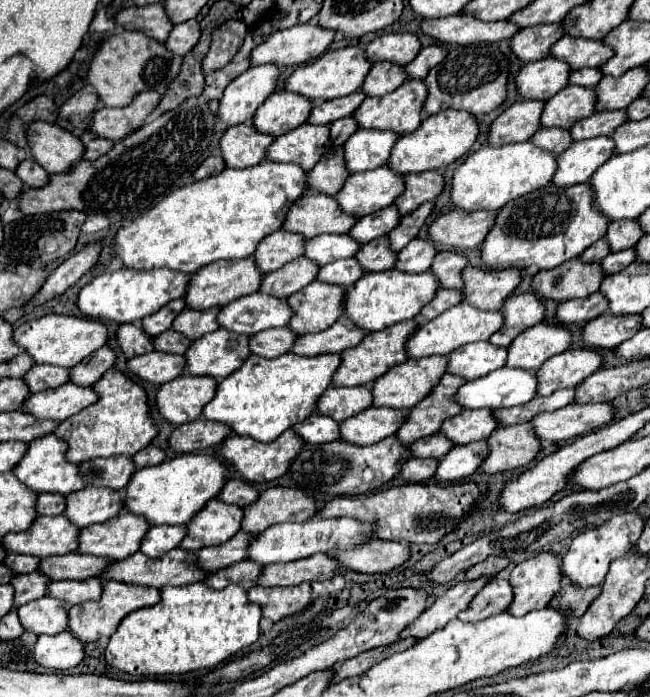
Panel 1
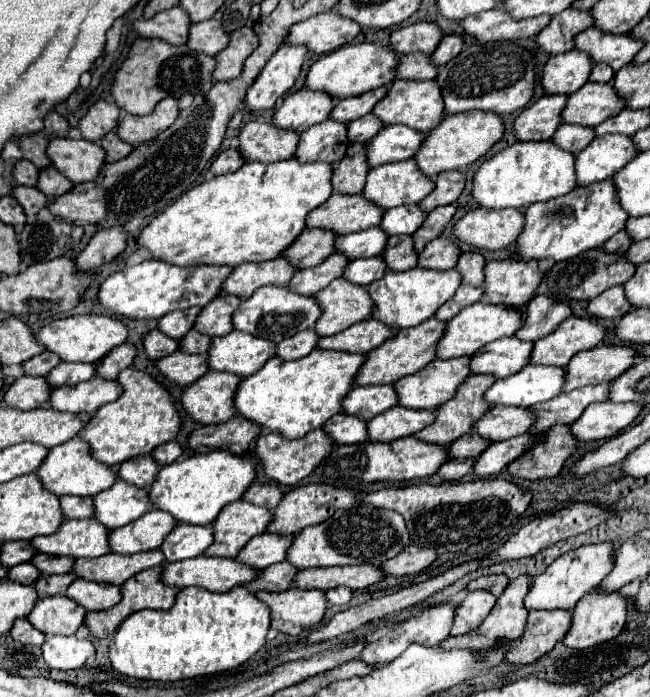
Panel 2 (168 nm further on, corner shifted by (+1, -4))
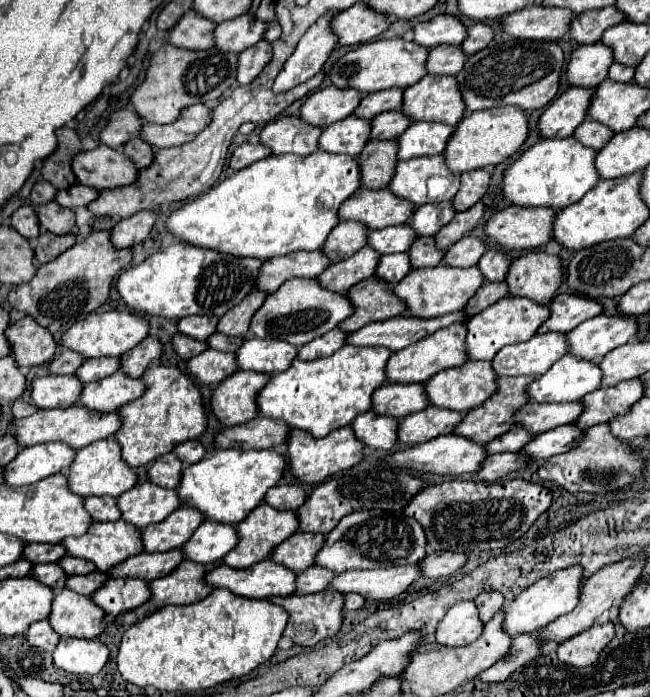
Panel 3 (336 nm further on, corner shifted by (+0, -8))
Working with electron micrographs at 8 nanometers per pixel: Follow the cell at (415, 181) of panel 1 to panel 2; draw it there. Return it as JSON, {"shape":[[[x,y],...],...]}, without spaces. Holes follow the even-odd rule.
{"shape":[[[458,170],[452,172],[440,172],[436,182],[434,182],[434,190],[422,198],[418,202],[418,208],[424,208],[424,212],[430,212],[436,206],[444,206],[444,204],[452,204],[458,200],[462,188],[464,188],[464,174]]]}

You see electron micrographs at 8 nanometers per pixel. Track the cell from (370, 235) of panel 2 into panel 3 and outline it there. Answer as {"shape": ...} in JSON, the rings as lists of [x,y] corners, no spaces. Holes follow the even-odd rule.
{"shape":[[[403,224],[371,230],[367,244],[381,254],[393,254],[393,252],[407,252],[413,240],[417,240],[417,232],[409,224]]]}

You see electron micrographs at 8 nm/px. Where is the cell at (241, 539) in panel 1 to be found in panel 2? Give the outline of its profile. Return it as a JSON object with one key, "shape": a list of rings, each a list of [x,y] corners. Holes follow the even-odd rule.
{"shape":[[[258,534],[252,538],[236,556],[236,562],[248,564],[252,568],[266,568],[270,564],[282,562],[286,558],[286,548],[292,542],[292,536],[276,536],[276,534]]]}

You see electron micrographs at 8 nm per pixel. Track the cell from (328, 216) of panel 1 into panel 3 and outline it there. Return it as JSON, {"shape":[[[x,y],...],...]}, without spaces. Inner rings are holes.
{"shape":[[[359,188],[347,202],[343,202],[339,216],[343,220],[365,222],[371,230],[397,226],[409,222],[415,212],[415,204],[399,200],[391,190]]]}

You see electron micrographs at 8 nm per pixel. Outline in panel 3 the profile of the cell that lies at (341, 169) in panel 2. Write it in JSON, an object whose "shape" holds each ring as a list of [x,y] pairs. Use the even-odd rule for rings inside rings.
{"shape":[[[373,140],[359,154],[361,184],[371,190],[387,188],[397,168],[397,140]]]}

